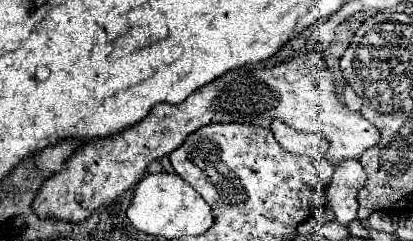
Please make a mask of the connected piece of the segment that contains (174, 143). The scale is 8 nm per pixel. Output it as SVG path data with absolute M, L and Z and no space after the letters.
M309 33L299 35L283 49L281 65L241 67L225 73L223 77L193 91L183 103L159 103L151 109L139 125L129 127L125 133L103 141L89 141L79 147L65 163L63 169L51 175L39 189L33 209L37 217L57 219L67 223L83 223L97 209L109 207L121 199L139 179L147 175L151 161L157 161L175 151L187 135L195 133L207 123L259 123L261 119L281 119L297 131L313 131L329 141L325 159L335 167L345 159L359 159L363 151L379 141L379 129L371 125L359 111L351 111L345 103L337 101L331 85L321 83L319 69L325 69L323 53L309 47Z

